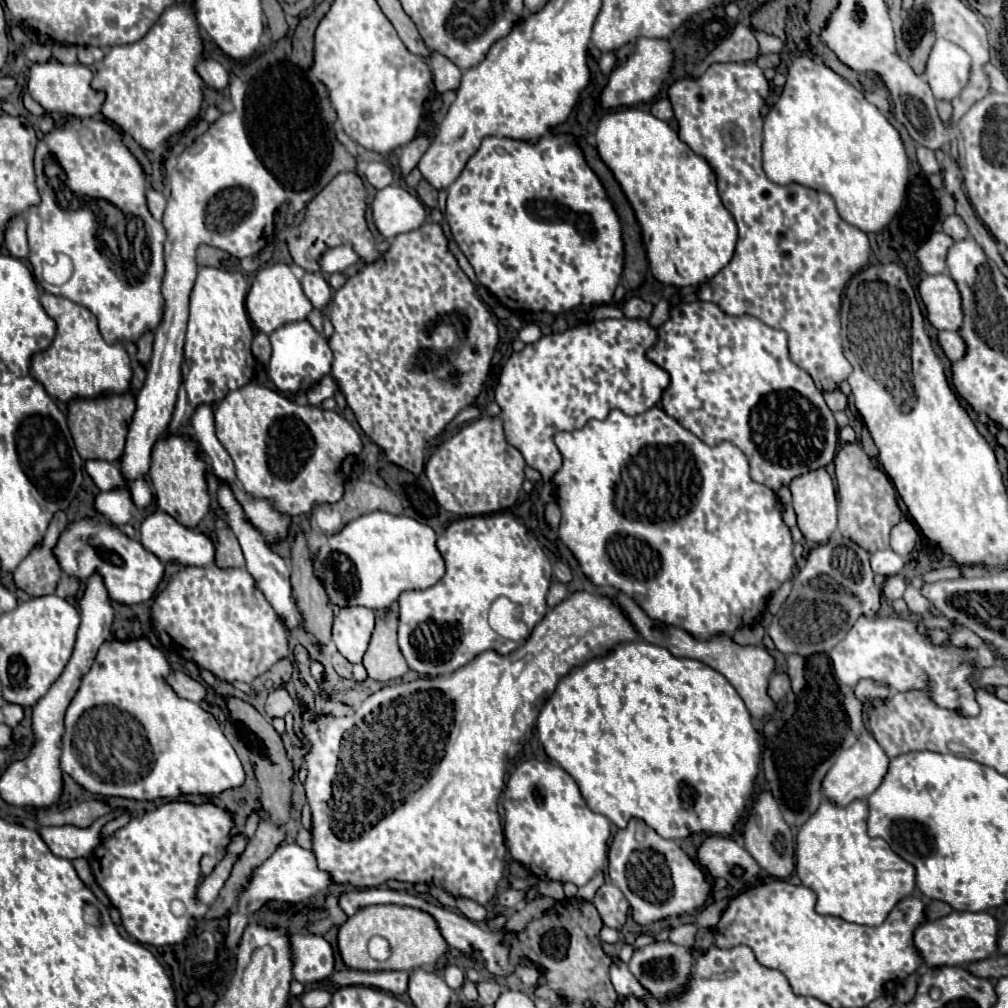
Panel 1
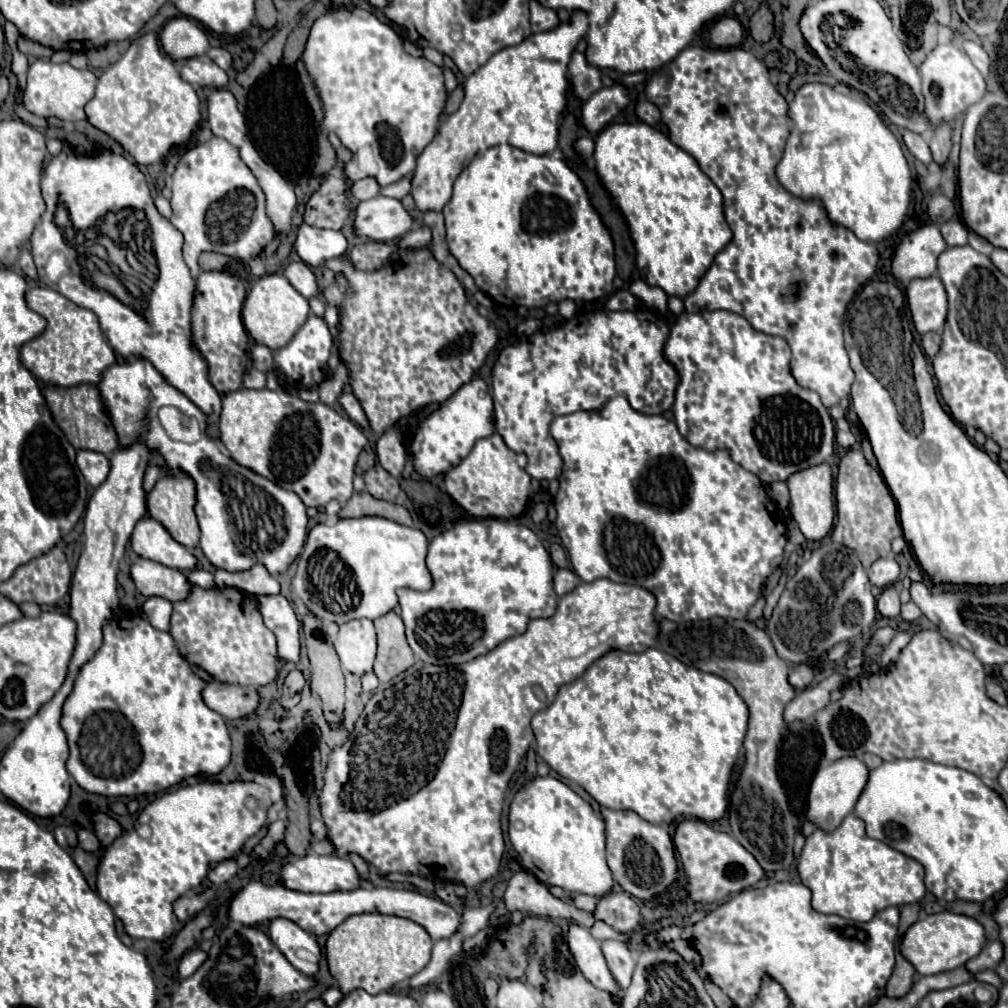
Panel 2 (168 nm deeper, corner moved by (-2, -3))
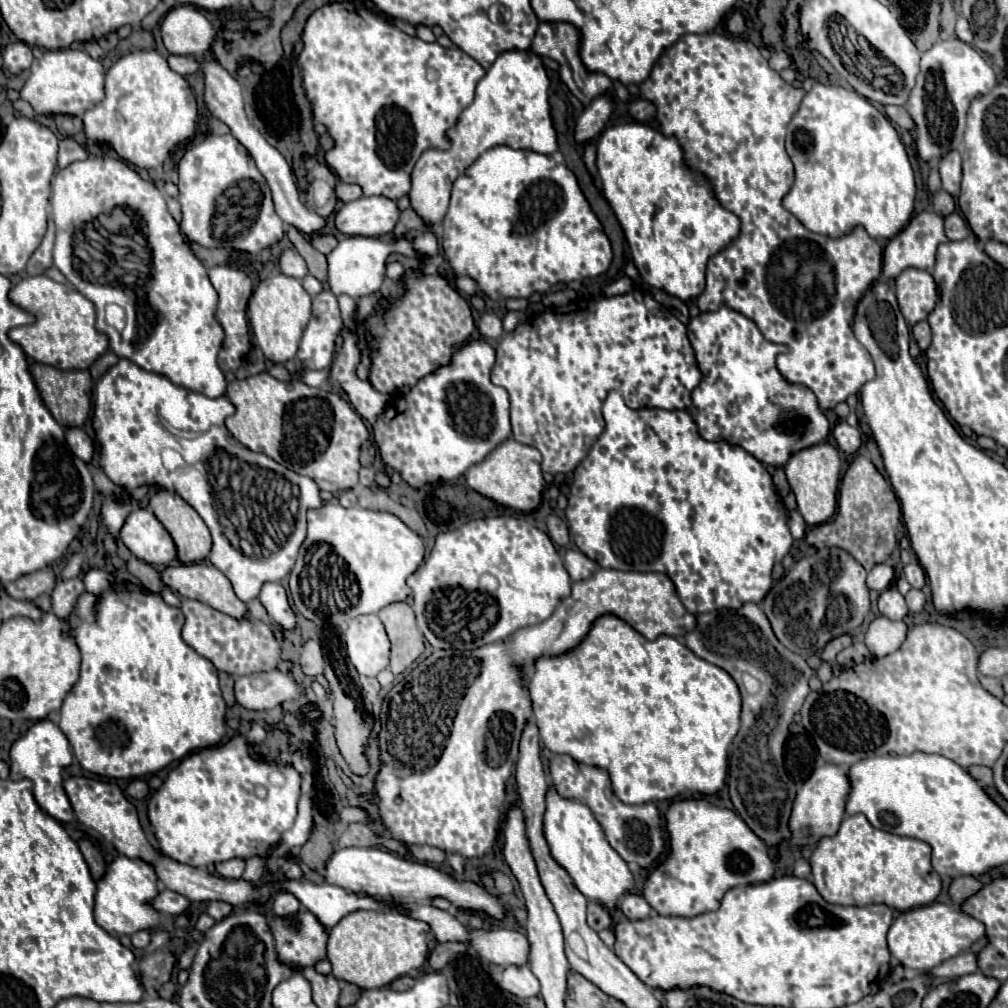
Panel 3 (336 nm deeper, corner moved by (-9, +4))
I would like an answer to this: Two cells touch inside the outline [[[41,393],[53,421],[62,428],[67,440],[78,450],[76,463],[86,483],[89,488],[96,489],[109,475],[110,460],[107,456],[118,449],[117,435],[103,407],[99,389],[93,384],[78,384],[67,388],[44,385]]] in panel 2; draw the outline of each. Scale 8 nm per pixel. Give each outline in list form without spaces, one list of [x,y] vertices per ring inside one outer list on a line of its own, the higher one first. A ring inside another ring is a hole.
[[[93,384],[62,388],[62,386],[44,385],[41,393],[55,424],[62,428],[63,434],[76,450],[94,450],[111,455],[118,449],[118,440],[113,424],[105,412],[99,389]]]
[[[80,449],[76,453],[76,463],[91,489],[96,489],[109,475],[110,460],[101,452]]]

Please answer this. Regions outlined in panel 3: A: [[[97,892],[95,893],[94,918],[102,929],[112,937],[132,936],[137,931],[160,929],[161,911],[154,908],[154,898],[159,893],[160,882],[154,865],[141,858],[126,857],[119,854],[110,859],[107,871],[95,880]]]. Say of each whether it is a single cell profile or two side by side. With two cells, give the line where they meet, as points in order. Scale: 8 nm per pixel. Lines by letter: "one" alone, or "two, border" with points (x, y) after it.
A: one

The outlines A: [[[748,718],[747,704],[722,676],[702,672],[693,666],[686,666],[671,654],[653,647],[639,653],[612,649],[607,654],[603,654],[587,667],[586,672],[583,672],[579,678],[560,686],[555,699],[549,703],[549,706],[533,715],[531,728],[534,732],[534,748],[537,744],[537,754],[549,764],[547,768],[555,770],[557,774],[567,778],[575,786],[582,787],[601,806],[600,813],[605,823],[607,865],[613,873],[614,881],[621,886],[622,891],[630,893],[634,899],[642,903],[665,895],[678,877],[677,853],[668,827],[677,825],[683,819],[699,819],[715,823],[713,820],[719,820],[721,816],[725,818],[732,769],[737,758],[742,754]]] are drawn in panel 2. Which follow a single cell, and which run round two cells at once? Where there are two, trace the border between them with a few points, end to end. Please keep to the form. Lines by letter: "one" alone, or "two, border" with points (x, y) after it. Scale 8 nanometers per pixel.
A: two, border (601, 807), (635, 811), (644, 819), (667, 827)

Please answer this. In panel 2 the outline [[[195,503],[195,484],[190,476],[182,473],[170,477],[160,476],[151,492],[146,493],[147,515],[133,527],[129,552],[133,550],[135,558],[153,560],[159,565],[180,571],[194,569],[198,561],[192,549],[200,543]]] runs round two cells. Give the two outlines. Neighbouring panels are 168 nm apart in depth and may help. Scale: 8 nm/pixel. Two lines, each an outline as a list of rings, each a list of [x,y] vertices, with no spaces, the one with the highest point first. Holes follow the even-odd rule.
[[[182,473],[170,477],[160,476],[151,492],[146,493],[147,514],[149,517],[160,522],[170,536],[190,551],[200,543],[200,528],[194,510],[195,503],[195,484],[190,476]]]
[[[148,514],[133,527],[128,550],[135,552],[135,558],[153,560],[184,572],[194,569],[198,563],[192,551],[179,544],[160,522]]]

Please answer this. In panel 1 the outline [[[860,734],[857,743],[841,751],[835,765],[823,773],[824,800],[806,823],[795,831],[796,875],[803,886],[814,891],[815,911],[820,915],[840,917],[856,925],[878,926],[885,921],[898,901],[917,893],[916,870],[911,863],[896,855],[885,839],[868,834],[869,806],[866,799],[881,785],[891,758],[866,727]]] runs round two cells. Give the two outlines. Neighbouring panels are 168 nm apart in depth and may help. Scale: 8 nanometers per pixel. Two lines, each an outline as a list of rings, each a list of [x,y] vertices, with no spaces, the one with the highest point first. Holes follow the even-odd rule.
[[[866,727],[860,734],[861,737],[857,739],[857,743],[849,749],[841,751],[835,765],[823,773],[822,791],[824,798],[830,799],[837,805],[845,806],[856,799],[868,799],[881,785],[889,769],[891,758],[887,756],[875,736]]]
[[[824,798],[817,811],[795,831],[796,875],[803,886],[814,891],[815,911],[820,915],[840,917],[856,925],[878,926],[885,921],[898,901],[917,893],[916,870],[911,863],[896,855],[885,839],[869,836],[868,817],[866,799],[856,799],[842,806]]]

